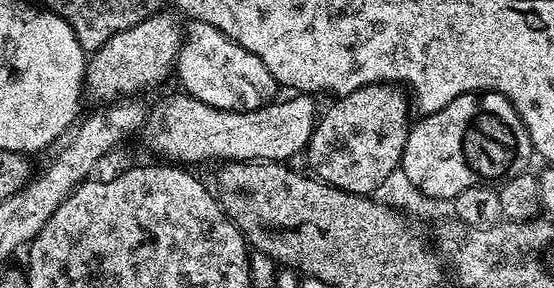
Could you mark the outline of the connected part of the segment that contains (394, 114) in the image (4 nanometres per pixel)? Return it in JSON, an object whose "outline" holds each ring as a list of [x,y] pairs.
{"outline":[[[365,84],[346,96],[338,96],[332,101],[329,109],[320,113],[317,126],[314,128],[307,157],[309,156],[308,171],[324,184],[335,186],[344,192],[353,192],[356,196],[369,196],[380,184],[389,180],[389,175],[401,167],[401,155],[409,137],[411,119],[411,100],[397,84]]]}

